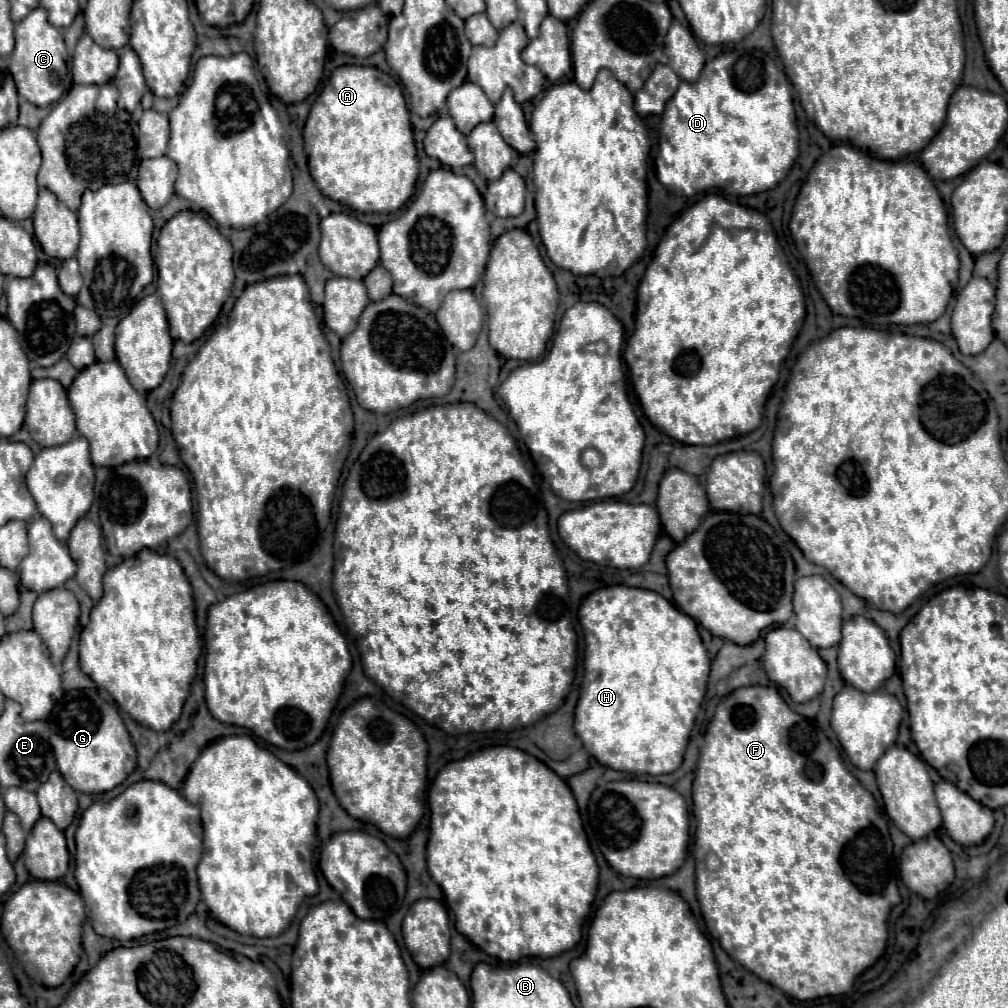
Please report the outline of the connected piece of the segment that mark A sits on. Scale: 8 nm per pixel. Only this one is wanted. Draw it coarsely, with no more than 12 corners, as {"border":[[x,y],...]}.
{"border":[[339,66],[303,128],[319,190],[394,213],[419,174],[403,94]]}

